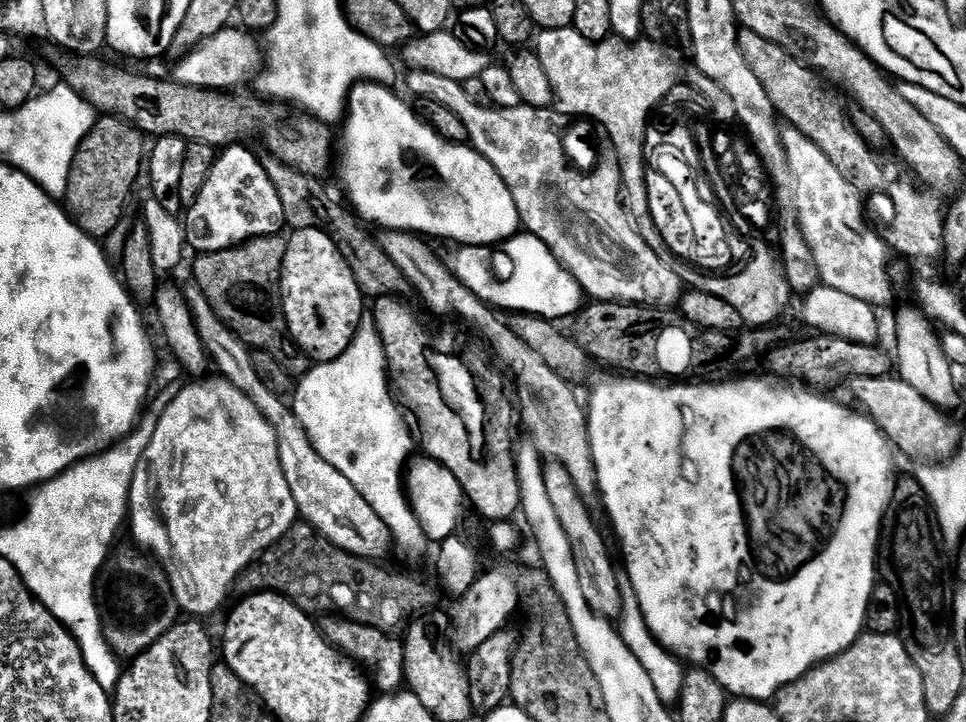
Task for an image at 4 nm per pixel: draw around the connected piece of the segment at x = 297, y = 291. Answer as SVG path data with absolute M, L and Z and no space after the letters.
M323 227L298 228L291 234L286 240L278 285L278 304L286 331L297 349L313 361L334 360L344 354L355 336L366 312L366 297Z

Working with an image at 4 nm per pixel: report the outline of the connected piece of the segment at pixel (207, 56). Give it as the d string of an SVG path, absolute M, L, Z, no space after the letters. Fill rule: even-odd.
M227 26L212 37L204 38L195 48L175 61L176 83L217 90L236 90L239 89L239 84L251 85L266 67L265 49L261 41L259 44L255 38L257 37L251 31L240 26Z

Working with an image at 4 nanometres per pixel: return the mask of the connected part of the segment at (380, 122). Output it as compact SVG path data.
M361 82L356 85L348 94L348 107L346 109L346 119L343 121L344 128L344 161L339 161L338 172L340 168L340 176L344 179L344 188L348 191L347 203L356 207L356 212L364 220L369 220L372 224L377 224L380 230L391 230L393 232L410 232L413 234L423 234L425 237L449 236L455 243L460 246L491 246L494 244L503 244L505 240L509 240L512 236L517 235L521 231L522 225L518 210L515 208L515 202L508 191L504 180L494 170L494 166L490 166L490 162L481 156L475 148L464 144L447 144L434 129L423 124L398 97L392 93L391 87L383 84L370 84Z

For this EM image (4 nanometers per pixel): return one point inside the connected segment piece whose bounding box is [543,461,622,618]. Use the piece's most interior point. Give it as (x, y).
(575, 520)

